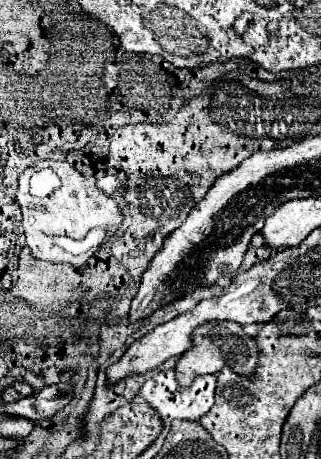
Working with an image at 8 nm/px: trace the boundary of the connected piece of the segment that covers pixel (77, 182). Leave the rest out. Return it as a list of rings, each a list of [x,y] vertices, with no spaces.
[[[54,163],[52,167],[28,167],[18,177],[18,193],[16,199],[22,207],[22,227],[26,233],[26,245],[30,247],[32,255],[42,261],[60,261],[70,265],[84,265],[90,253],[72,255],[60,249],[50,237],[52,235],[68,235],[74,239],[82,239],[90,229],[114,225],[118,227],[122,221],[120,209],[112,197],[98,189],[96,179],[92,175],[82,175],[68,163]]]

